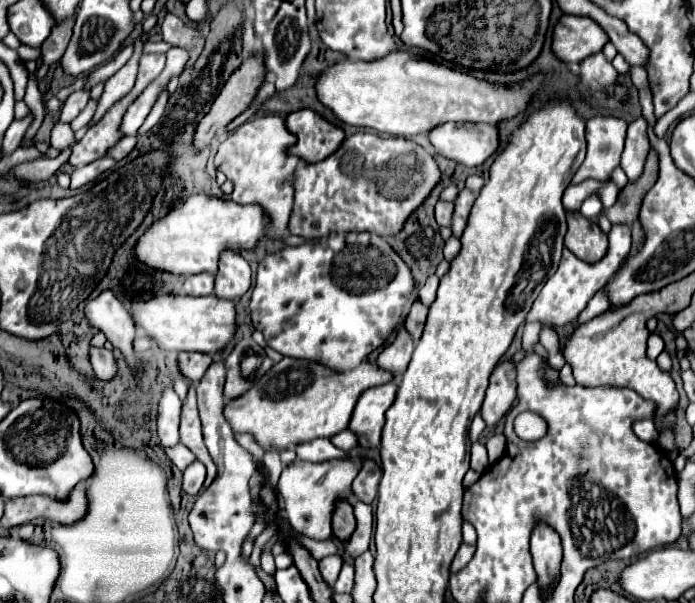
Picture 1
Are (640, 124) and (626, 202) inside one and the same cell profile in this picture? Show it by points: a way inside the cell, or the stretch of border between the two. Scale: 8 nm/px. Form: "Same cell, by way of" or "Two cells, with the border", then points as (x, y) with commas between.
Two cells, with the border (628, 182), (636, 182), (637, 179), (640, 179), (640, 176), (644, 171), (645, 161), (650, 146)

